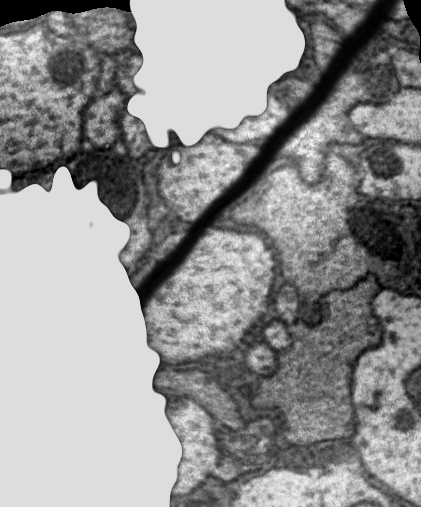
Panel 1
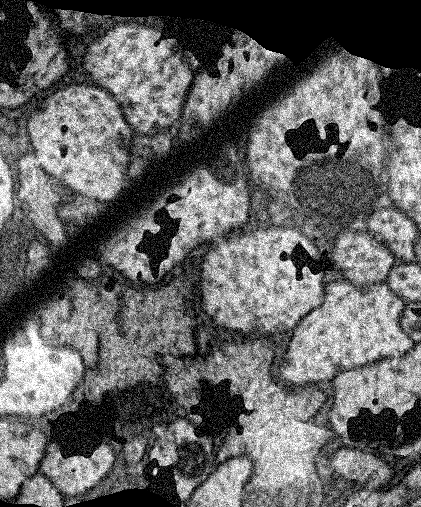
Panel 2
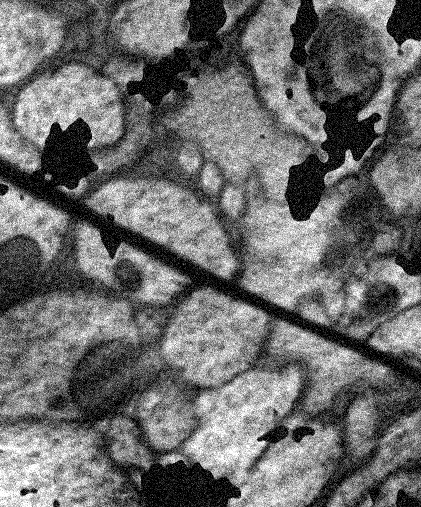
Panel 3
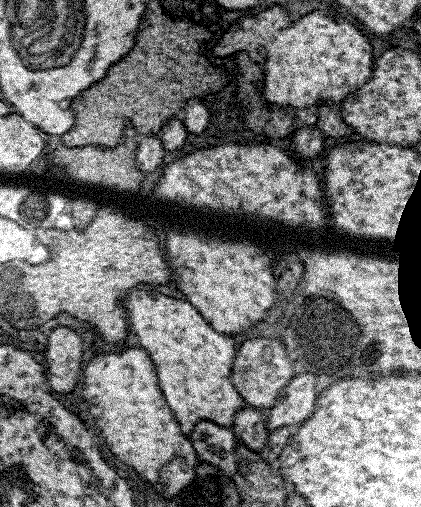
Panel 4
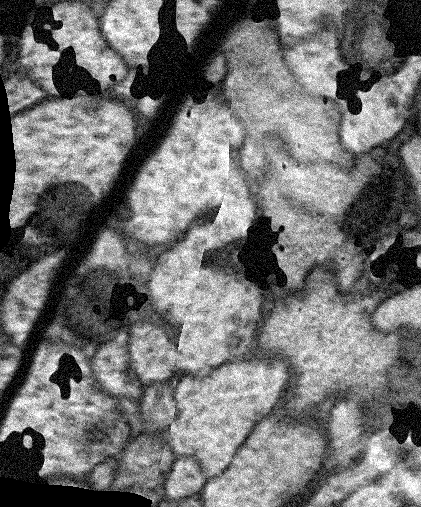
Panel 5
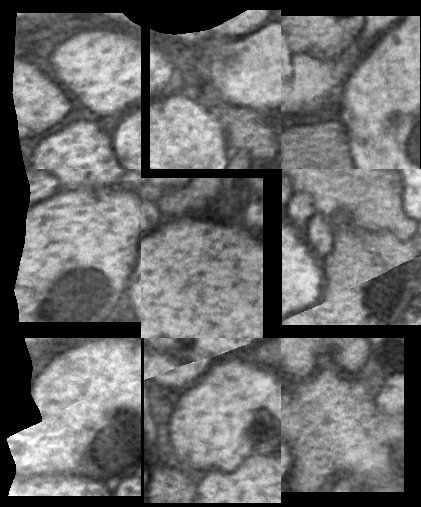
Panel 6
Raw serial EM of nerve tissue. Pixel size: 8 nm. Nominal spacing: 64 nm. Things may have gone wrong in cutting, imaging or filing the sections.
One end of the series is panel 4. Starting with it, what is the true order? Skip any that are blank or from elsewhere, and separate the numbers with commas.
4, 3, 2, 5, 1, 6

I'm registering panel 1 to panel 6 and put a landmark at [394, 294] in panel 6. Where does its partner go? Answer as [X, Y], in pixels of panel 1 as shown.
[379, 222]

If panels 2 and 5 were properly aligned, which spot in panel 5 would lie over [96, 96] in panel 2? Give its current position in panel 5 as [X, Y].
[111, 23]

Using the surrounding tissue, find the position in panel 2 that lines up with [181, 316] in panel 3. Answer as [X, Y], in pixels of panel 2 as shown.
[253, 240]

